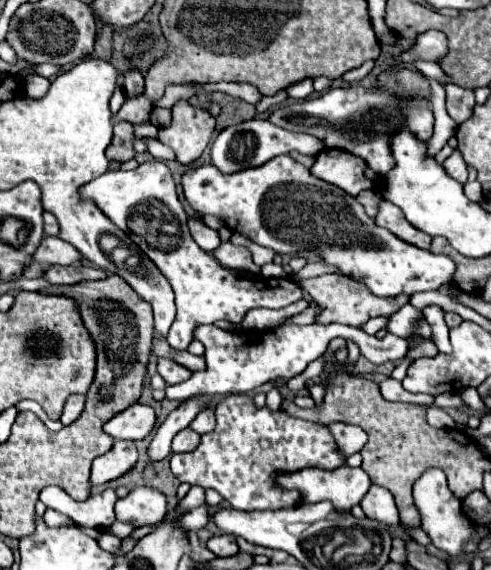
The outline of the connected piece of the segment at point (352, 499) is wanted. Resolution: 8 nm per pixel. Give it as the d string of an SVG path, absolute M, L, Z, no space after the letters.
M342 465L334 471L326 469L302 469L288 475L278 475L278 483L284 489L298 489L302 493L302 501L306 503L318 503L318 501L330 501L334 509L338 511L350 511L354 505L362 501L362 497L370 489L370 477L362 469L352 469L348 465Z

